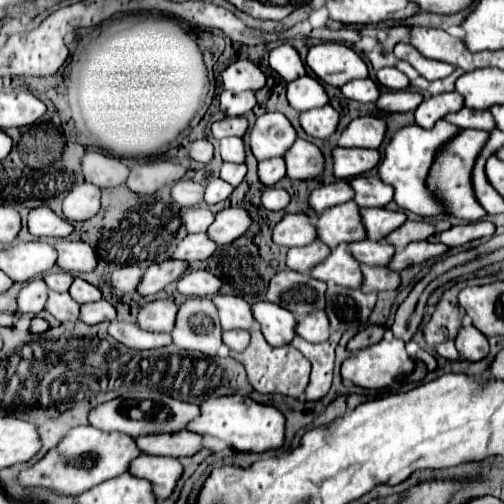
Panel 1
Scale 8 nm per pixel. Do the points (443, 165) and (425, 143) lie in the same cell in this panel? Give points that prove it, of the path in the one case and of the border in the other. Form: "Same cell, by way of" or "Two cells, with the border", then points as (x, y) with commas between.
Two cells, with the border (431, 190), (429, 187), (429, 175), (437, 153), (442, 148), (445, 148), (446, 144), (450, 143), (450, 140), (456, 137)

